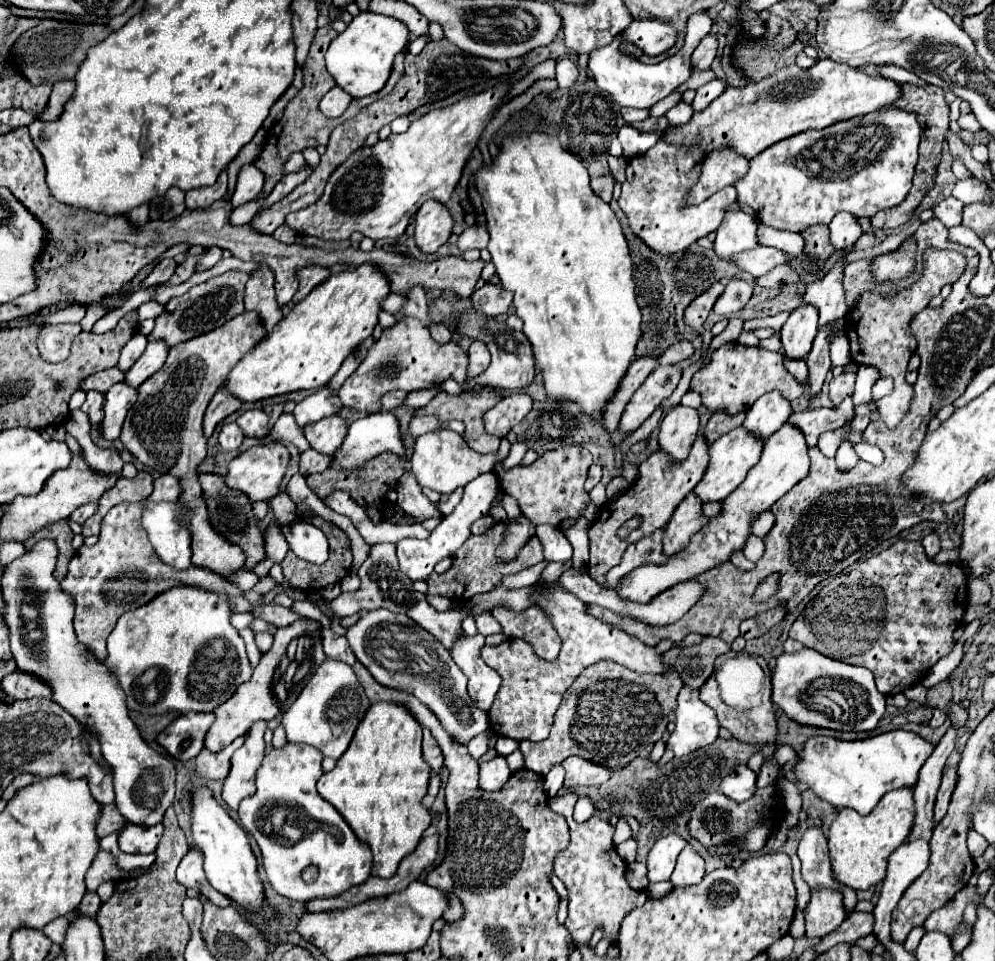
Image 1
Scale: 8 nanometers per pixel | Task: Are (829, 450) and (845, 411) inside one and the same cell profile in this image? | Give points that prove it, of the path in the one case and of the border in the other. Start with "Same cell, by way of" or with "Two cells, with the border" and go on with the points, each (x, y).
Two cells, with the border (817, 446), (819, 438), (824, 433), (835, 431), (839, 428), (842, 428)

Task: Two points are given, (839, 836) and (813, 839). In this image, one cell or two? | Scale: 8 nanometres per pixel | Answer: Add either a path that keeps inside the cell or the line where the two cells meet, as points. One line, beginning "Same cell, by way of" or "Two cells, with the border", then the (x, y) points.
Two cells, with the border (827, 838), (829, 858), (832, 866), (832, 875), (833, 878), (836, 879), (838, 885)

